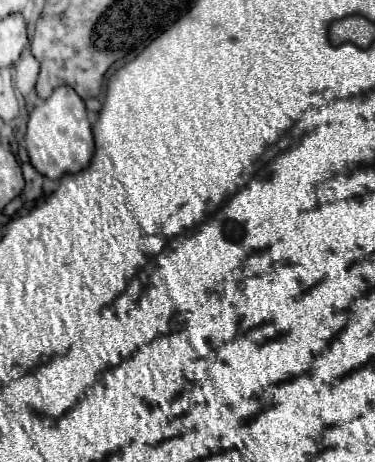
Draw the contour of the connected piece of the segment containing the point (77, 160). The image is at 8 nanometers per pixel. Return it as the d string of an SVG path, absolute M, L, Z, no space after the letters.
M67 85L57 87L51 97L47 97L33 109L27 123L25 145L31 165L49 179L59 179L65 173L77 173L87 167L93 157L95 145L83 99Z

